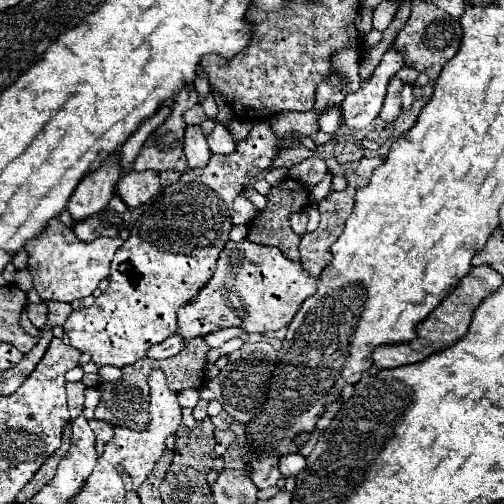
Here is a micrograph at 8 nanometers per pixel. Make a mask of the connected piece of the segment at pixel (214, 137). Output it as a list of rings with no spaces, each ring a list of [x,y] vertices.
[[[216,124],[216,128],[208,136],[208,146],[210,146],[212,154],[230,154],[236,148],[230,130],[224,128],[222,124]]]

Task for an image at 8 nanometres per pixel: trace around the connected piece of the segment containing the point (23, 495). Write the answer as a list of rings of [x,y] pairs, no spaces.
[[[66,426],[64,432],[62,432],[62,446],[58,448],[58,452],[54,452],[54,456],[50,456],[50,458],[46,460],[46,464],[44,464],[42,468],[38,468],[38,472],[36,472],[34,478],[28,482],[28,486],[16,496],[18,502],[30,500],[34,494],[38,494],[38,492],[54,478],[54,470],[56,470],[58,462],[64,458],[64,454],[68,452],[68,446],[70,446],[70,426]]]

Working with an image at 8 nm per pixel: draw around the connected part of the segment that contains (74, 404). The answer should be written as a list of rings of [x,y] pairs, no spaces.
[[[68,382],[66,384],[66,392],[68,392],[68,408],[70,412],[70,421],[80,414],[80,410],[84,408],[84,384],[82,382]]]

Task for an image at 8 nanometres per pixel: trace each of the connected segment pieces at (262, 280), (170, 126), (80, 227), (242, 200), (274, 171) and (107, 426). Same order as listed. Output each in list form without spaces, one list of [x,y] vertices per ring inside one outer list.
[[[250,240],[228,242],[220,252],[218,266],[206,288],[198,296],[178,308],[176,334],[184,342],[208,336],[222,328],[240,326],[246,332],[272,332],[290,324],[302,302],[318,288],[318,278],[310,276],[300,262],[282,256],[278,248],[254,244]]]
[[[194,86],[182,90],[172,106],[170,116],[146,138],[140,154],[134,160],[134,170],[186,170],[184,158],[184,112],[198,102],[198,94]]]
[[[114,194],[108,208],[102,210],[98,216],[76,222],[74,224],[74,234],[82,242],[96,240],[98,236],[116,238],[118,232],[124,230],[128,224],[130,224],[130,208],[122,202],[122,198],[118,194]]]
[[[240,192],[238,198],[234,200],[232,222],[234,222],[234,224],[248,224],[256,214],[258,214],[258,208],[256,208],[248,198],[246,198],[244,192]]]
[[[271,168],[266,171],[265,179],[273,187],[282,182],[287,176],[288,170],[286,168]]]
[[[90,420],[90,428],[96,434],[96,454],[100,456],[104,452],[104,446],[108,440],[112,440],[114,436],[114,426],[110,422],[102,422],[102,420]]]

